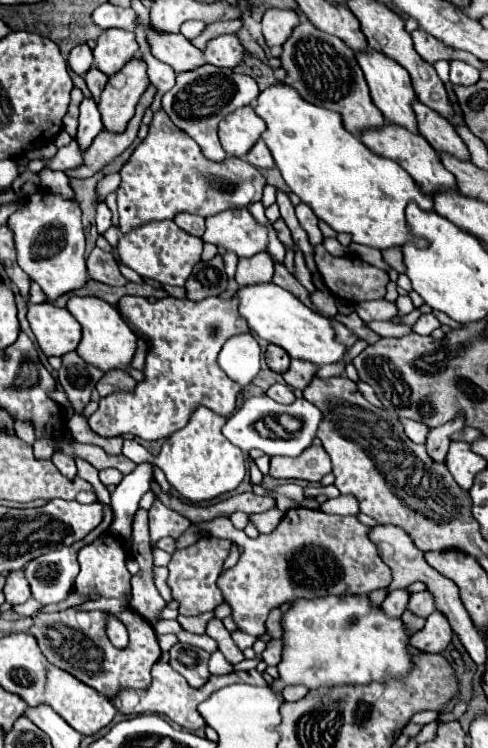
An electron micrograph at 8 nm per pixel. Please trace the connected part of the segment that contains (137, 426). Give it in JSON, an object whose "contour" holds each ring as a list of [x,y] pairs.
{"contour":[[[123,296],[119,300],[121,314],[151,338],[143,370],[145,380],[137,384],[133,394],[111,394],[101,398],[97,412],[89,416],[91,430],[103,438],[133,434],[143,440],[159,440],[181,430],[199,406],[219,416],[233,414],[243,386],[233,382],[219,368],[217,354],[231,336],[251,332],[237,306],[239,302],[235,296],[231,300],[211,296],[201,302],[177,300],[171,296],[149,302],[139,296]]]}

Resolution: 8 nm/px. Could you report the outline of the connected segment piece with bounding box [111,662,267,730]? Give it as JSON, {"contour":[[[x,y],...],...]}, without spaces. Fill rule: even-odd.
{"contour":[[[157,662],[153,668],[151,668],[151,686],[147,690],[135,690],[135,694],[139,696],[139,702],[133,706],[133,708],[121,708],[121,698],[119,694],[111,700],[115,704],[115,708],[121,712],[121,714],[161,714],[161,716],[167,716],[169,720],[173,720],[175,724],[179,724],[181,728],[187,728],[187,730],[197,730],[197,728],[205,728],[205,722],[203,718],[199,718],[199,712],[197,712],[197,706],[207,700],[207,696],[211,696],[211,692],[227,686],[227,684],[237,684],[237,682],[245,682],[245,684],[253,684],[253,686],[267,686],[265,678],[257,672],[257,670],[249,670],[249,672],[231,672],[227,676],[211,676],[209,682],[205,686],[201,686],[199,690],[187,686],[185,678],[175,672],[167,662]]]}

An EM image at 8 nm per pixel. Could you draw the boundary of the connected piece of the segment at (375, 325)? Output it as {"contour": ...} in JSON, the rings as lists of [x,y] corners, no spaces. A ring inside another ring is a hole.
{"contour":[[[377,320],[367,322],[367,328],[371,328],[379,336],[403,336],[411,332],[411,326],[397,326],[391,322],[377,322]]]}

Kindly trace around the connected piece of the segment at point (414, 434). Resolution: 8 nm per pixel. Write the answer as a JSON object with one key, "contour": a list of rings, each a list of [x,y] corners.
{"contour":[[[399,418],[399,422],[403,424],[405,434],[407,434],[407,438],[411,442],[415,442],[415,444],[423,444],[425,442],[425,438],[427,438],[427,426],[423,426],[421,422],[411,422],[407,418]]]}

